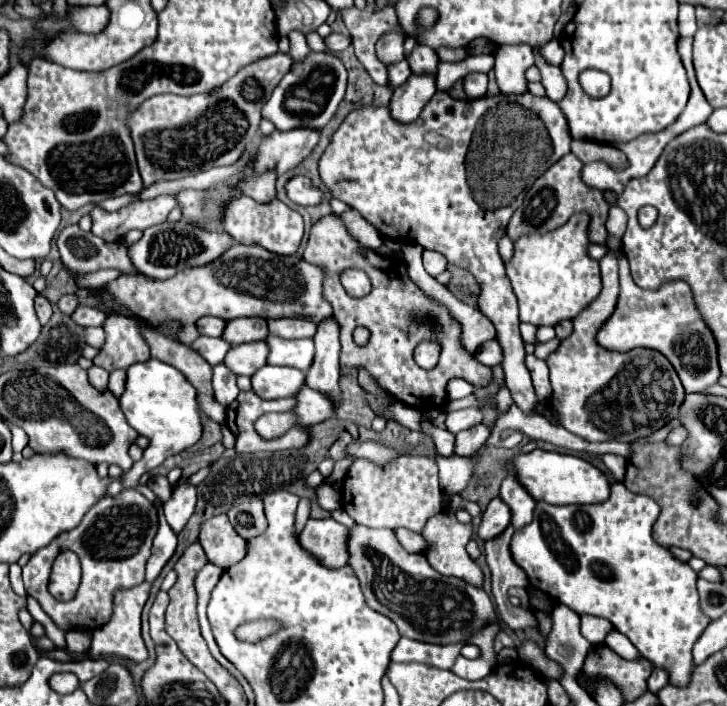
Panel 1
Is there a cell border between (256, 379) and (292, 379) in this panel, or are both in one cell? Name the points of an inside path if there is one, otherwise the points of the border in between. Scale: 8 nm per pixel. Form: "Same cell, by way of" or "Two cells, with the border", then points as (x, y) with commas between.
Same cell, by way of (265, 374)

